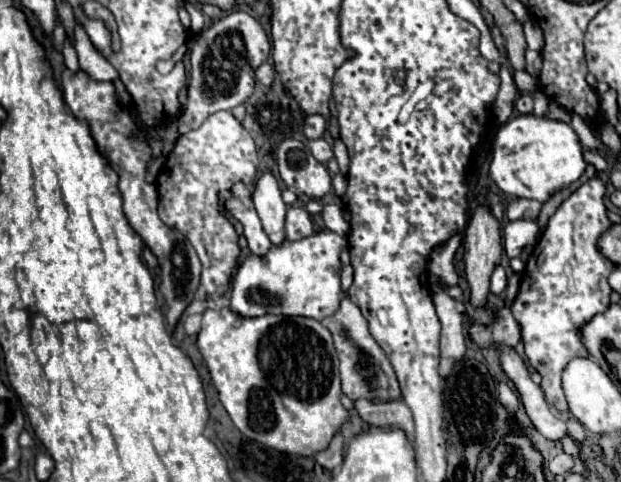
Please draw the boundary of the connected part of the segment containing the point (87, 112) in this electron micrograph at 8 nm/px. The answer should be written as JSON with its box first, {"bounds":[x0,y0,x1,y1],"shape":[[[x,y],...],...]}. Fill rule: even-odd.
{"bounds":[63,69,201,327],"shape":[[[63,69],[63,95],[65,103],[77,119],[89,121],[91,135],[99,147],[99,151],[107,157],[111,167],[119,173],[119,189],[123,195],[123,211],[131,227],[141,235],[145,245],[157,255],[161,267],[161,291],[167,301],[169,325],[175,327],[177,319],[185,311],[185,307],[195,297],[199,287],[201,263],[189,241],[183,241],[183,235],[171,227],[167,227],[157,215],[159,193],[153,183],[147,183],[147,163],[151,159],[151,147],[145,139],[143,129],[131,119],[127,111],[121,111],[121,105],[115,101],[115,87],[109,81],[95,81],[85,71],[69,71]]]}

